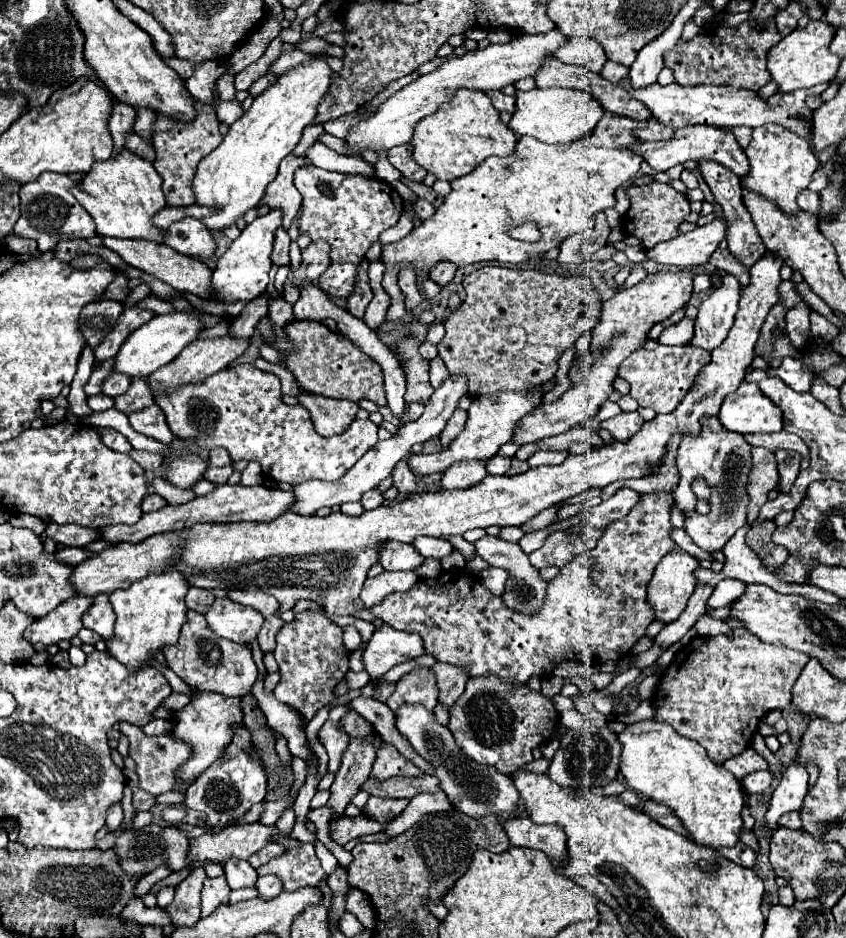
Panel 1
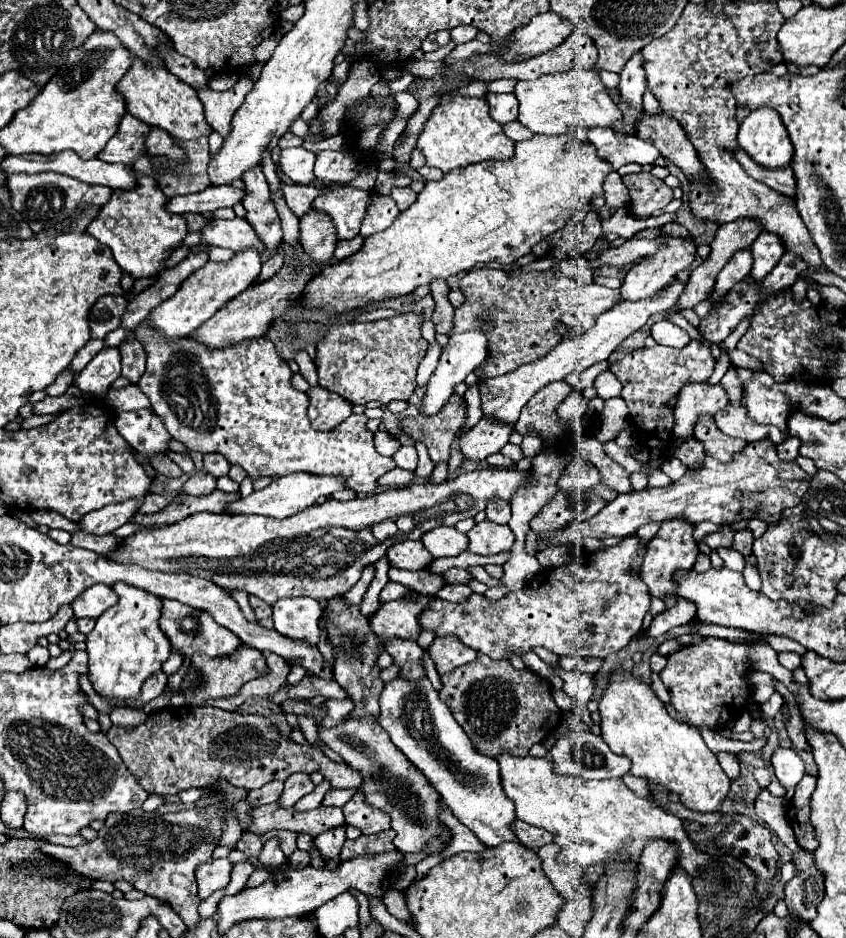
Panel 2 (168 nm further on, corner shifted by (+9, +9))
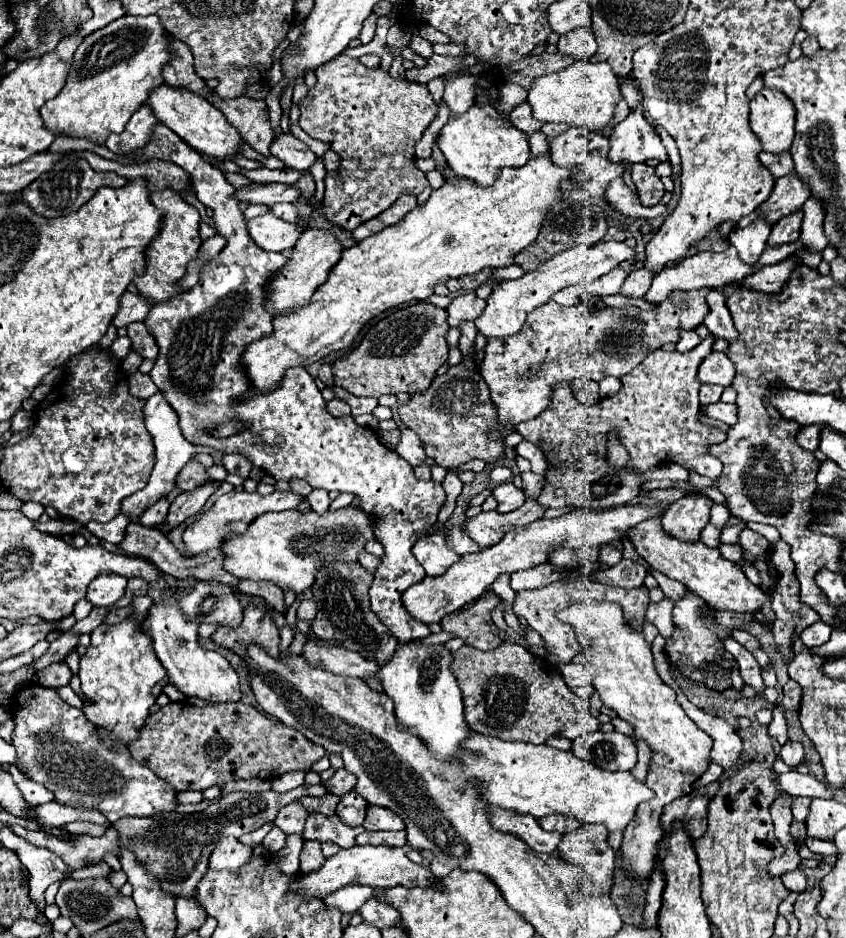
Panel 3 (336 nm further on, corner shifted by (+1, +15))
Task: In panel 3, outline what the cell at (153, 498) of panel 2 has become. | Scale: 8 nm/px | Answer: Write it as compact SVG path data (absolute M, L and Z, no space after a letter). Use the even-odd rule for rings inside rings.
M161 498L159 502L155 502L151 508L147 508L141 516L139 516L139 524L147 526L147 528L157 528L165 516L167 516L167 510L169 510L169 502L165 498Z

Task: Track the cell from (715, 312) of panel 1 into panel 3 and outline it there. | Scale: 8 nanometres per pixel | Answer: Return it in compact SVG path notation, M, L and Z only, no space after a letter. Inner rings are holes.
M755 220L753 224L731 232L729 242L737 248L741 260L745 264L755 264L759 260L761 252L765 250L769 232L771 232L771 224L765 224L763 220Z

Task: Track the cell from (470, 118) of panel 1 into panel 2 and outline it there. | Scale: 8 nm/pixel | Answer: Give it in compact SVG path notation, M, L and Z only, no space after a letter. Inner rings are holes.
M453 96L449 102L439 102L433 108L419 134L417 150L427 158L427 166L439 168L443 172L491 158L499 160L513 156L511 140L503 134L501 124L489 116L487 100L469 96Z

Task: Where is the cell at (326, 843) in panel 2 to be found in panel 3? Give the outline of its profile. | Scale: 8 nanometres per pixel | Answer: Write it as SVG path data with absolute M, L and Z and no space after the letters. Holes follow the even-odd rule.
M349 792L341 798L339 806L337 806L337 816L341 818L341 822L345 824L353 824L353 826L361 826L365 820L365 812L369 808L369 802L365 802L363 796L357 796L357 792Z

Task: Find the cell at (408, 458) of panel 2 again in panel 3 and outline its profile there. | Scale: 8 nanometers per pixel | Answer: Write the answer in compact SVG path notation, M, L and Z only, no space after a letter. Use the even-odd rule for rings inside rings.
M401 434L401 440L395 448L407 462L411 462L413 467L424 464L425 450L421 446L421 440L417 434Z

